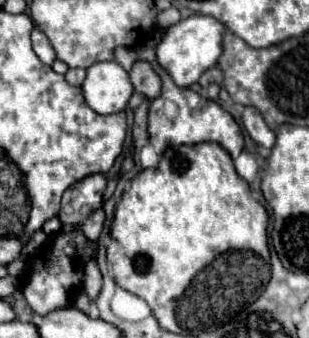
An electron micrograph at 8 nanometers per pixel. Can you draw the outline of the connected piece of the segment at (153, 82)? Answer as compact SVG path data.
M136 60L132 64L132 70L130 70L130 78L132 78L132 84L136 88L136 92L144 94L146 98L156 98L160 96L160 90L162 90L162 80L160 76L154 72L152 64L146 62L146 60Z

